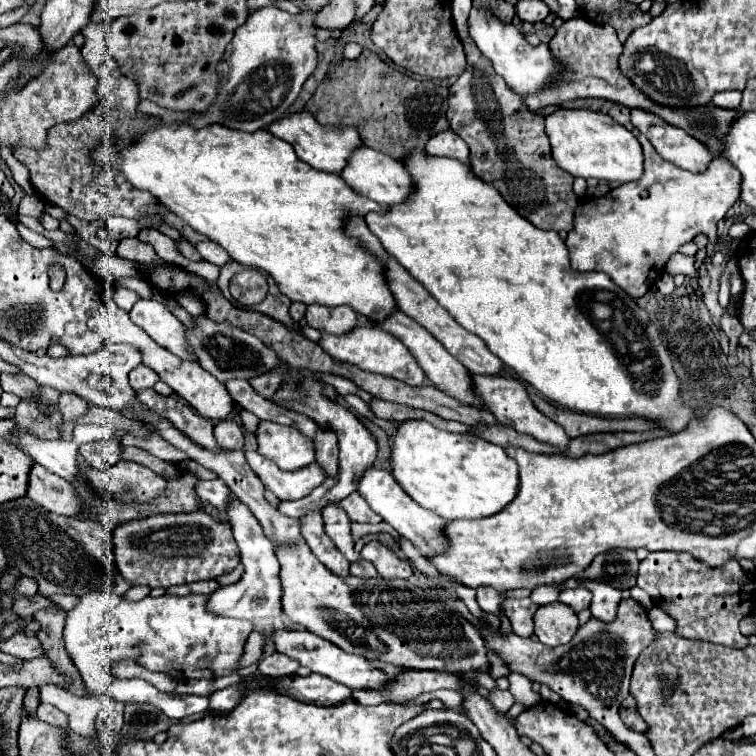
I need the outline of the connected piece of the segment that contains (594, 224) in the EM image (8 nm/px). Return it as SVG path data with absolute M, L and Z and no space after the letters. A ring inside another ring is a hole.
M641 136L641 146L647 158L647 166L641 180L633 184L623 184L621 188L607 192L603 198L581 202L575 212L575 228L567 236L567 248L569 248L573 270L605 272L611 276L615 284L619 284L633 298L645 296L651 284L661 278L669 256L675 254L679 246L683 246L685 242L691 242L697 234L707 234L709 242L719 244L723 250L727 250L727 258L731 258L733 256L732 237L727 236L721 240L717 236L717 222L727 214L727 210L741 196L741 174L737 172L737 168L733 168L733 164L729 164L729 160L713 158L705 172L693 174L663 160L653 150L651 142L645 136Z

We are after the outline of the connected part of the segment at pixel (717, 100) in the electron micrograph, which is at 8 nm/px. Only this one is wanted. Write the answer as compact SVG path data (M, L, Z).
M717 92L713 96L713 104L721 108L739 108L741 92Z

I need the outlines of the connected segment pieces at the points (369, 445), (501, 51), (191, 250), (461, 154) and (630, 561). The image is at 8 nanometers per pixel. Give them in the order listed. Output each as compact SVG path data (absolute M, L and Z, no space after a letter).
M291 370L289 378L283 382L279 392L273 396L275 404L309 416L319 426L331 428L337 434L337 438L339 438L339 472L337 472L337 476L335 478L327 478L319 488L315 488L309 496L305 496L301 500L281 502L279 504L279 512L285 514L285 516L291 516L291 518L301 518L301 516L305 516L309 512L321 510L325 504L341 502L345 496L349 496L351 492L357 490L357 476L361 476L361 472L365 472L365 468L371 468L375 458L377 458L377 440L375 440L375 436L363 426L363 422L359 422L359 418L355 414L351 414L341 404L325 398L321 394L321 390L323 390L323 386L315 378L313 372L309 372L309 370L299 370L299 372Z
M473 6L469 12L469 36L477 44L477 48L483 52L485 58L489 58L493 70L507 82L511 90L517 94L533 94L539 88L543 88L551 78L557 74L559 66L553 60L551 50L547 44L539 44L539 48L531 46L523 34L515 28L515 24L503 24L501 20L497 22L493 12L485 6Z
M181 238L179 242L177 242L177 250L187 258L187 260L197 260L197 262L201 262L203 258L201 258L201 254L195 250L195 246L193 244L189 244L185 238Z
M439 132L437 136L433 136L427 142L427 154L429 156L447 156L447 158L455 158L461 164L465 164L471 170L469 164L469 146L453 132Z
M613 550L599 554L585 572L579 574L581 580L601 580L617 590L629 590L637 580L639 560L633 550Z

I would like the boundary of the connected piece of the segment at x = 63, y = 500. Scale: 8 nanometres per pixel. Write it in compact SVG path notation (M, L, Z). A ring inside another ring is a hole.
M33 464L31 468L27 496L49 512L79 518L81 502L75 488L39 464Z

